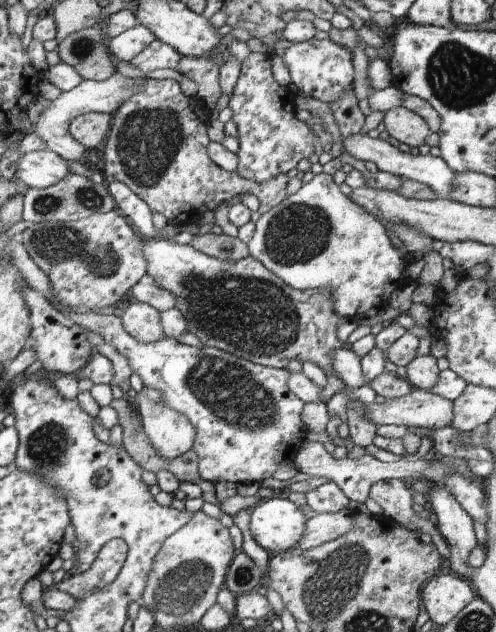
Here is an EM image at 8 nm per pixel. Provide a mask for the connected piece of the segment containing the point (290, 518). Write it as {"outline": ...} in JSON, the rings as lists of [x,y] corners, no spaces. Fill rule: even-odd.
{"outline":[[[284,495],[253,509],[249,528],[256,543],[274,556],[292,551],[301,543],[307,521],[304,511]]]}

